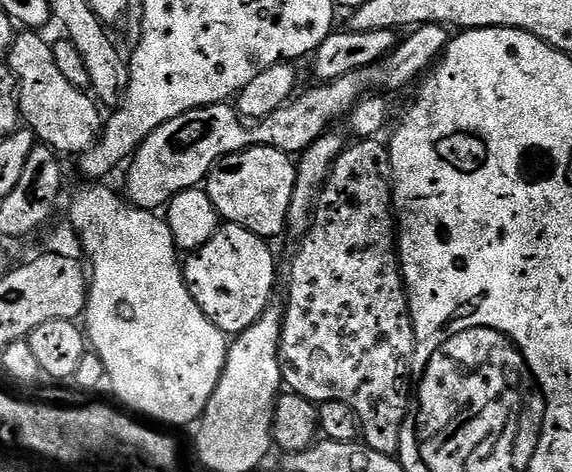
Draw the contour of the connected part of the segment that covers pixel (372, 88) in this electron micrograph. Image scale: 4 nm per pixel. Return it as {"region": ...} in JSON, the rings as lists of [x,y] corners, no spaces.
{"region":[[[437,24],[416,26],[408,34],[411,35],[404,42],[402,39],[382,62],[354,70],[332,82],[319,82],[312,90],[292,97],[286,105],[264,118],[247,121],[234,105],[218,102],[190,110],[161,124],[161,128],[139,145],[126,167],[127,201],[143,210],[158,211],[166,207],[177,192],[196,189],[225,156],[248,150],[250,146],[268,146],[292,156],[302,155],[334,127],[331,125],[338,118],[346,119],[364,98],[383,92],[379,90],[399,90],[410,82],[417,82],[439,61],[449,41],[448,27]]]}

